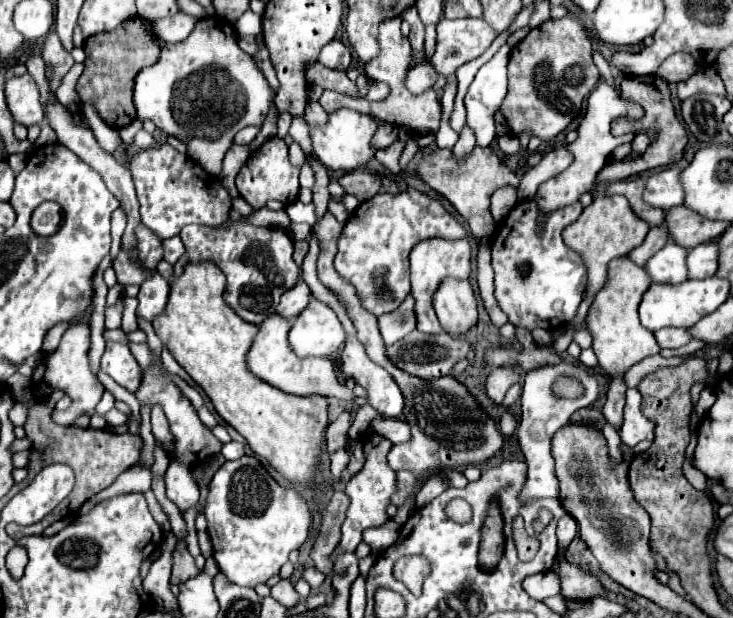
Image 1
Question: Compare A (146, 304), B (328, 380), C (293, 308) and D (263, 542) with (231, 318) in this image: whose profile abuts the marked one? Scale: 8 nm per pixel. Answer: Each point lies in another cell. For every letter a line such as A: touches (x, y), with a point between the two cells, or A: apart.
A: touches (166, 303)
B: touches (266, 381)
C: apart
D: touches (258, 458)

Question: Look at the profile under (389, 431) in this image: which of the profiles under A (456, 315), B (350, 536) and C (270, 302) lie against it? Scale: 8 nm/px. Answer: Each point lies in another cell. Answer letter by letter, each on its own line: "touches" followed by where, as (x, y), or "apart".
A: apart
B: touches (382, 436)
C: apart

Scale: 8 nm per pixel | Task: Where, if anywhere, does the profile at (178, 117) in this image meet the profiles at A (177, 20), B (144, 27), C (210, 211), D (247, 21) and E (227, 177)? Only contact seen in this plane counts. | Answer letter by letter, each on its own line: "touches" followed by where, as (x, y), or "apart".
A: touches (182, 39)
B: touches (135, 78)
C: touches (201, 166)
D: touches (235, 30)
E: touches (223, 159)

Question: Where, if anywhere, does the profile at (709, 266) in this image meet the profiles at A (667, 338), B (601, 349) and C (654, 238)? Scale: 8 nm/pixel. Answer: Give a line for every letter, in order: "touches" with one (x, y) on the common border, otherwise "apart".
A: apart
B: apart
C: apart

